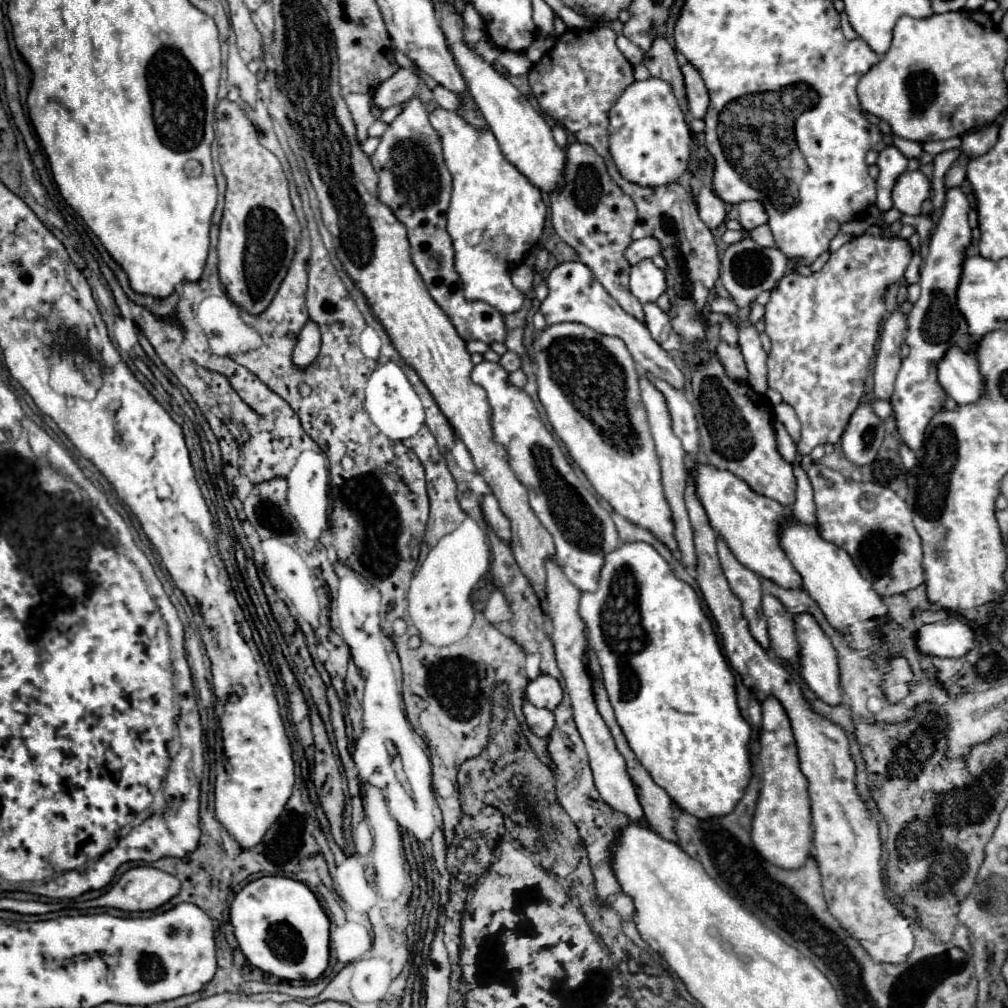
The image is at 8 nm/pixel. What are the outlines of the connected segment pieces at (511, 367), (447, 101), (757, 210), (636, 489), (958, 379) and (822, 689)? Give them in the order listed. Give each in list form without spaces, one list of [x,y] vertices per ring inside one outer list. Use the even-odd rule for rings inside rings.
[[[506,351],[502,357],[500,357],[500,361],[498,361],[508,373],[512,373],[512,371],[516,371],[516,369],[520,369],[520,357],[516,355],[516,353],[510,353],[510,351]]]
[[[434,87],[432,89],[432,97],[434,101],[442,107],[442,109],[448,109],[448,111],[456,111],[460,107],[460,97],[444,87]]]
[[[744,201],[738,205],[738,221],[742,229],[754,229],[768,221],[766,211],[760,201]]]
[[[556,323],[548,325],[544,331],[538,333],[538,337],[534,337],[532,361],[536,363],[538,397],[544,405],[548,421],[566,445],[574,463],[594,485],[596,493],[604,497],[622,517],[652,531],[658,541],[662,541],[668,549],[676,551],[670,507],[664,499],[660,483],[660,465],[654,451],[654,441],[650,437],[650,429],[646,425],[646,411],[640,403],[640,373],[624,341],[618,337],[604,337],[580,323]]]
[[[952,345],[938,361],[938,381],[956,403],[974,403],[982,391],[978,361],[972,353]]]
[[[810,615],[794,617],[796,621],[796,635],[802,645],[802,679],[810,685],[810,689],[816,693],[816,697],[828,705],[838,705],[842,703],[842,689],[840,689],[840,667],[838,667],[838,655],[836,649],[832,647],[830,639],[822,631],[822,627],[814,621]]]

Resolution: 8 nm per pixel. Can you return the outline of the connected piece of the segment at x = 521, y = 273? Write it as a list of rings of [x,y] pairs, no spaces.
[[[518,265],[518,267],[512,271],[512,283],[514,283],[524,295],[530,295],[532,289],[534,289],[532,269],[526,267],[526,265]]]

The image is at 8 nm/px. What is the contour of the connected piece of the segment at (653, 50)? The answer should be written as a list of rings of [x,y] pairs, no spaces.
[[[654,37],[650,49],[644,53],[644,61],[646,69],[650,71],[652,77],[664,79],[674,87],[674,93],[678,95],[684,111],[686,111],[686,119],[690,121],[690,113],[686,107],[686,95],[684,95],[684,81],[682,81],[682,73],[680,73],[680,65],[676,61],[676,53],[672,49],[672,45],[666,41],[666,37]]]

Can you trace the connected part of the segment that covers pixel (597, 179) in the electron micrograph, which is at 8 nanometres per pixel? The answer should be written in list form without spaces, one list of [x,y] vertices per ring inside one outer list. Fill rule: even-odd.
[[[576,141],[566,147],[564,185],[550,193],[550,219],[556,235],[578,253],[580,261],[592,269],[594,277],[620,303],[620,307],[642,321],[642,305],[628,289],[630,265],[624,259],[624,249],[632,243],[630,233],[636,225],[636,205],[632,197],[622,193],[612,181],[602,155],[590,145]]]

